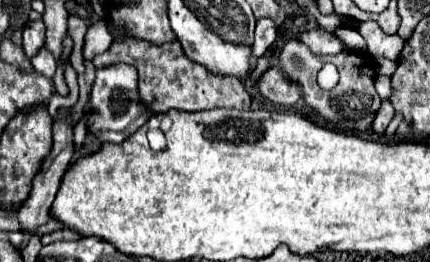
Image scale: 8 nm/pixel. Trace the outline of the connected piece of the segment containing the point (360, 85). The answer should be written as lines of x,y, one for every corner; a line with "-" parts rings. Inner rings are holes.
288,38
284,42
284,46
280,48
280,66
284,70
284,74
302,88
302,96
304,96
304,102
306,106
316,112
324,122
326,126
330,126
332,130
336,132
342,132
342,134
362,134
362,132
368,132
372,128
372,122
376,118
376,112
382,104
378,92
376,92
376,62
374,58
368,54
368,52
360,52
360,50
342,50
334,56
318,56
314,54
304,42
300,42
298,38
-
290,56
302,56
302,62
304,62
304,68
294,68
294,62
290,60
-
326,62
332,62
338,66
340,70
340,82
336,88
332,88
330,92
322,90
316,82
316,74
320,70
320,66
324,66

